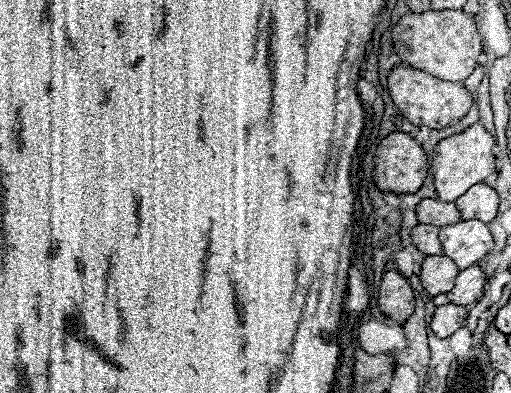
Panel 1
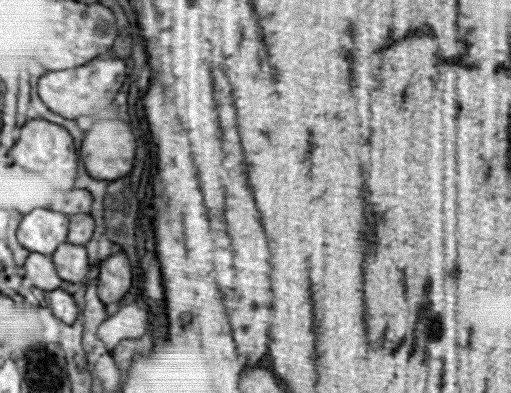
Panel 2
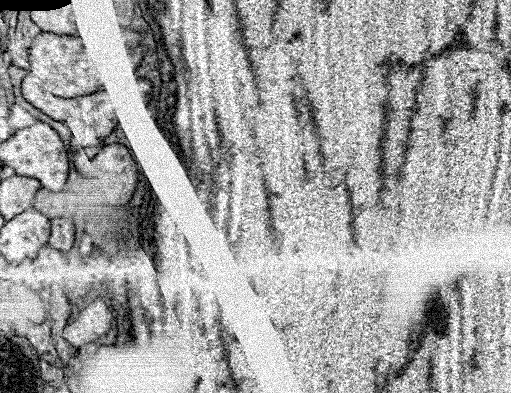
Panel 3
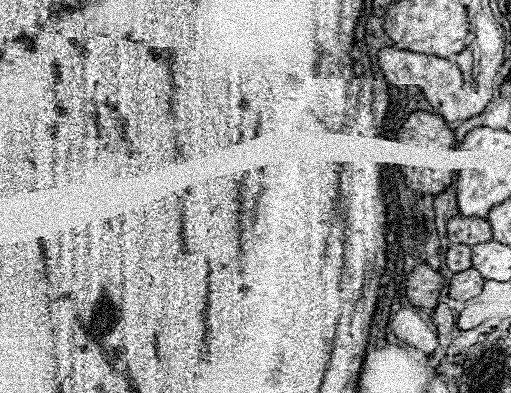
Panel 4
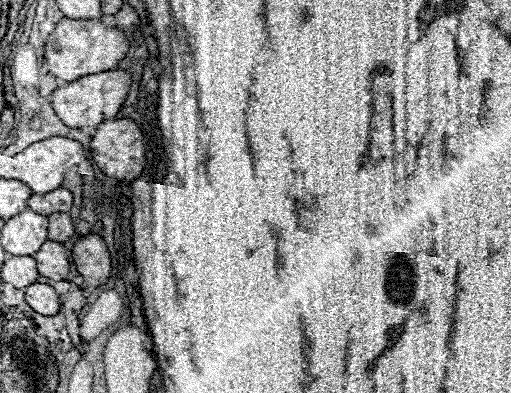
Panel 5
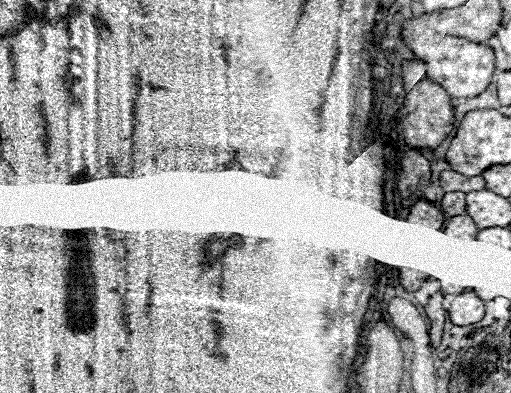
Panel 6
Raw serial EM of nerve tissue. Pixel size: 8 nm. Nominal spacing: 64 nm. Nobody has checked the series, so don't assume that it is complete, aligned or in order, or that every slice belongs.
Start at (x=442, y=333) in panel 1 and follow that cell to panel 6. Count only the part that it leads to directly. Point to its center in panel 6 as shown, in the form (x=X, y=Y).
(x=467, y=309)

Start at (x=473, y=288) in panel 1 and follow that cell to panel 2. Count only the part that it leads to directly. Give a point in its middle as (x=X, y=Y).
(x=38, y=269)

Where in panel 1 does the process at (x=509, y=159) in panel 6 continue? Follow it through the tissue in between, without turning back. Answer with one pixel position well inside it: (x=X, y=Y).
(x=460, y=161)

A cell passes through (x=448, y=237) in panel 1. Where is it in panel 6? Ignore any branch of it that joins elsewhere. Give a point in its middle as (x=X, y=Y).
(x=490, y=211)

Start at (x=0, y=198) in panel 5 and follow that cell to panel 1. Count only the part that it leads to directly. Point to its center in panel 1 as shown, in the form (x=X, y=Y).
(x=481, y=202)

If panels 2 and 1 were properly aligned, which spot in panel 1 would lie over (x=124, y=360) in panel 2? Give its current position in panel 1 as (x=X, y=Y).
(x=387, y=371)

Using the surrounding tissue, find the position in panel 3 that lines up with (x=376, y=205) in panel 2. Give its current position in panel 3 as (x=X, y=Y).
(x=406, y=227)

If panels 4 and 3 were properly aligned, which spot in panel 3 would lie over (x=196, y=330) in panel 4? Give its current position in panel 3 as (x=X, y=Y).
(x=345, y=307)

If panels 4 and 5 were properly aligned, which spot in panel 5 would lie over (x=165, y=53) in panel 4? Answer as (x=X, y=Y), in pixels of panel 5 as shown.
(x=377, y=65)

